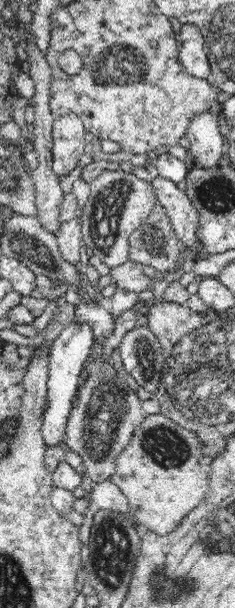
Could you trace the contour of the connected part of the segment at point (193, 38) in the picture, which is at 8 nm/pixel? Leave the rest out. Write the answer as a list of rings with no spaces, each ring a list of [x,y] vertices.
[[[181,24],[179,32],[176,32],[176,41],[183,68],[193,77],[206,79],[210,74],[210,63],[200,28],[194,24]]]

